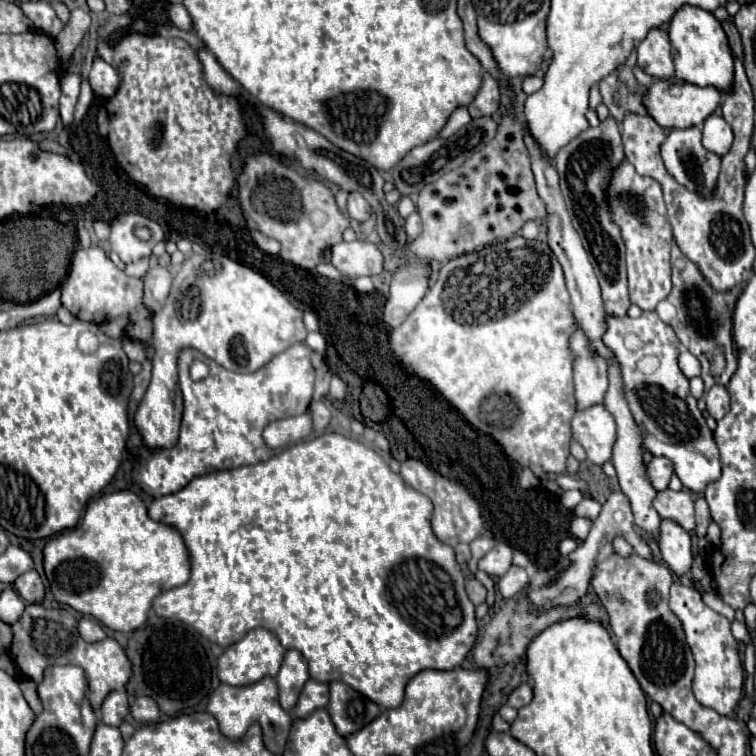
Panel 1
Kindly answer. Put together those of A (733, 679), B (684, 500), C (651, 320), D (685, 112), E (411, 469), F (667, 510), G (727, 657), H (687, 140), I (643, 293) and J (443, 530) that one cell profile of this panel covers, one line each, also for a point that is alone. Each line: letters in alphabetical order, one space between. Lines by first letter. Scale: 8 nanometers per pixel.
A G
B F
C
D
E J
H
I

